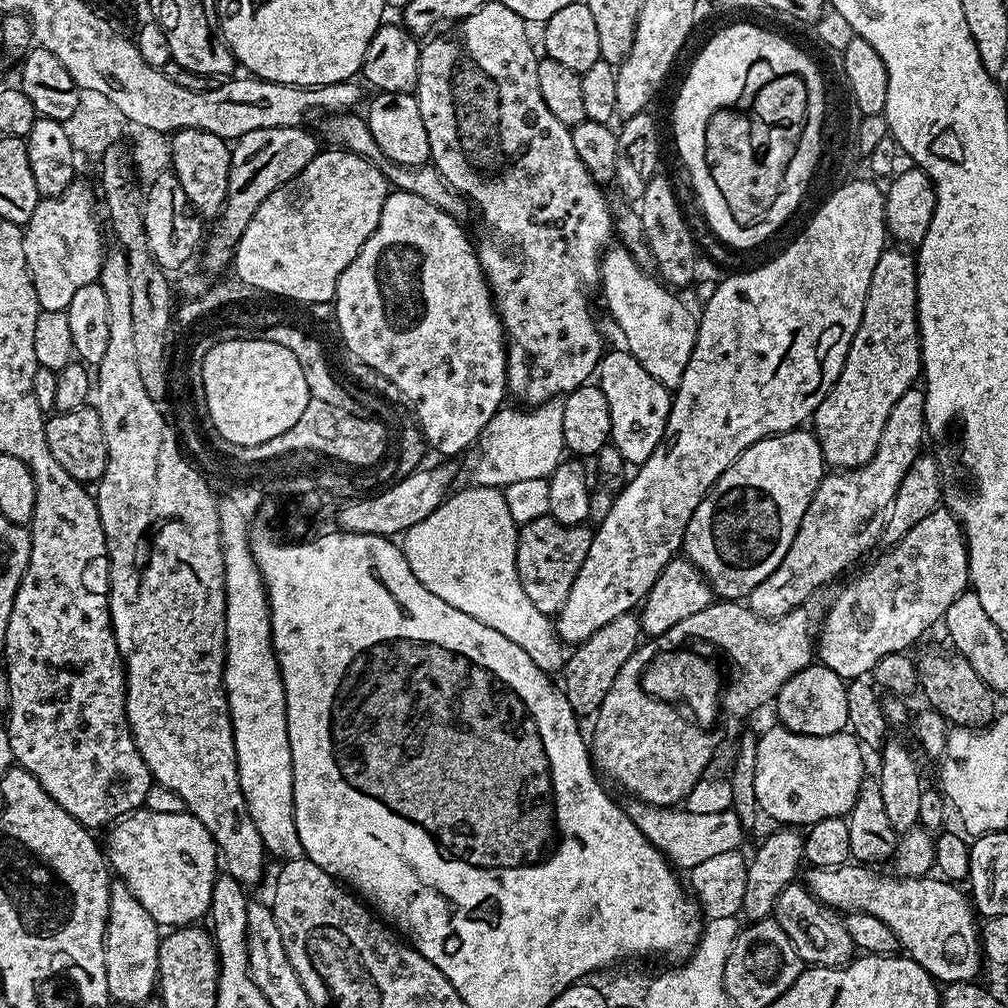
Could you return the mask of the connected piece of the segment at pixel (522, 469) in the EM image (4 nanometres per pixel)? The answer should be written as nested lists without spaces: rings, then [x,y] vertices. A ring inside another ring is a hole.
[[[557,398],[520,410],[524,412],[511,412],[508,406],[501,407],[500,411],[494,414],[494,418],[490,418],[490,422],[482,430],[480,439],[474,445],[476,457],[472,460],[471,483],[503,490],[512,482],[527,481],[529,478],[548,479],[566,456],[562,438],[563,405],[563,399]]]

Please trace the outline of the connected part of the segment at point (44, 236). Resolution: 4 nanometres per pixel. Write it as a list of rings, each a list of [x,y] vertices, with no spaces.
[[[80,183],[69,184],[61,196],[41,199],[34,214],[22,228],[26,262],[38,302],[46,312],[65,311],[77,290],[99,281],[100,267],[104,264],[106,247],[100,224],[96,221],[92,192]]]

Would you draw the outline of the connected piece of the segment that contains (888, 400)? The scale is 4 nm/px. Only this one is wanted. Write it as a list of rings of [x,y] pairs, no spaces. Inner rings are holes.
[[[900,246],[885,247],[874,266],[874,274],[870,274],[870,290],[866,290],[862,322],[858,322],[846,362],[810,421],[825,461],[833,469],[860,468],[874,458],[878,442],[882,442],[882,430],[886,430],[890,410],[894,410],[898,398],[902,398],[902,394],[921,379],[917,298],[913,253]]]

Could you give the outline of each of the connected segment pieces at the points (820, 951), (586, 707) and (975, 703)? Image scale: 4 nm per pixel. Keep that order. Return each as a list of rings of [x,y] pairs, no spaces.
[[[803,883],[785,885],[777,896],[774,919],[778,926],[782,926],[782,930],[786,930],[786,938],[790,938],[798,958],[805,965],[813,968],[843,968],[857,955],[858,949],[850,938],[850,930],[846,930],[841,913],[835,908],[827,908]]]
[[[633,611],[627,612],[600,627],[567,655],[560,676],[564,678],[562,692],[567,698],[569,711],[580,718],[595,715],[622,664],[638,648],[641,636],[639,615]]]
[[[932,648],[916,660],[916,673],[920,676],[919,687],[922,692],[924,688],[924,696],[928,699],[927,707],[944,717],[949,725],[979,730],[991,724],[997,715],[997,697],[988,684],[978,678],[965,656],[955,650],[947,651]]]

